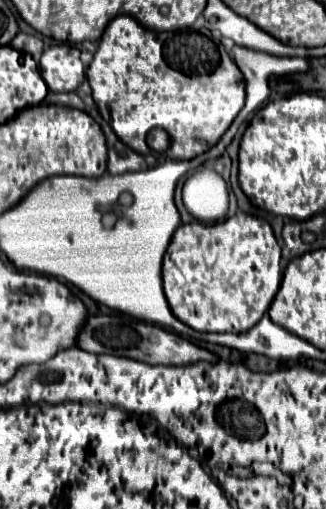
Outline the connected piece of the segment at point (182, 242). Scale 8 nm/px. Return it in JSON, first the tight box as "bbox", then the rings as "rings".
{"bbox":[162,213,280,333],"rings":[[[236,213],[224,223],[180,225],[162,265],[164,293],[176,319],[196,331],[244,333],[270,307],[280,281],[280,245],[262,217]]]}

